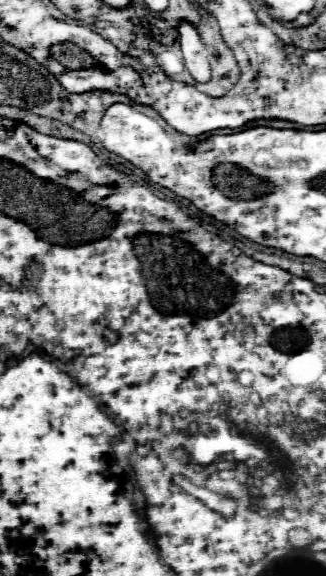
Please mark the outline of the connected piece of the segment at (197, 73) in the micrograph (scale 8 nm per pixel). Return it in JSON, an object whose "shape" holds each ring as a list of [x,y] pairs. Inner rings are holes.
{"shape":[[[181,21],[179,23],[179,41],[181,41],[181,51],[185,57],[185,67],[189,69],[189,73],[195,77],[195,81],[205,83],[211,79],[211,69],[209,69],[209,61],[205,57],[205,45],[199,39],[197,29],[187,23]]]}

